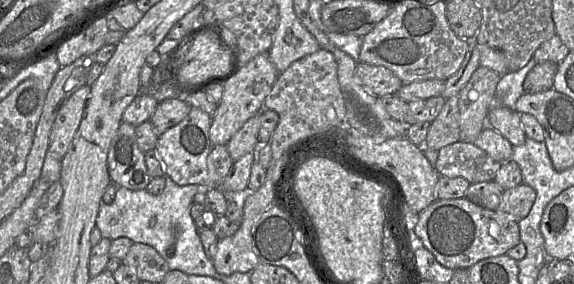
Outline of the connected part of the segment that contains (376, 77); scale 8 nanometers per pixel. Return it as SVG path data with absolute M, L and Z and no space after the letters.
M357 62L356 73L360 84L377 97L396 95L403 82L388 68Z

